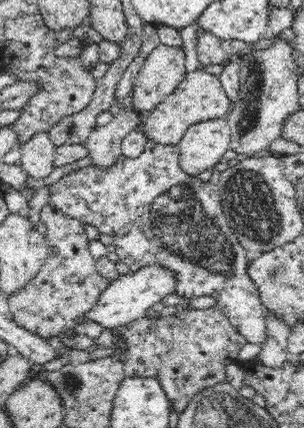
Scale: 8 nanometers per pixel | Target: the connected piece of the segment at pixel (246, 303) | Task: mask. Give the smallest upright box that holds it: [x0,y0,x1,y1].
[47,140,268,344]

